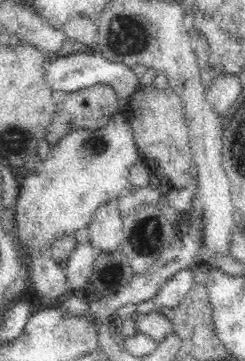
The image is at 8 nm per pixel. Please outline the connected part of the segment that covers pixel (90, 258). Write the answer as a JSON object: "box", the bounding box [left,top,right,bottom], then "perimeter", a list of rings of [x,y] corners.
{"box":[63,242,95,291],"perimeter":[[[91,242],[77,244],[73,253],[63,263],[63,270],[67,276],[67,285],[71,291],[83,289],[92,274],[95,252]]]}

